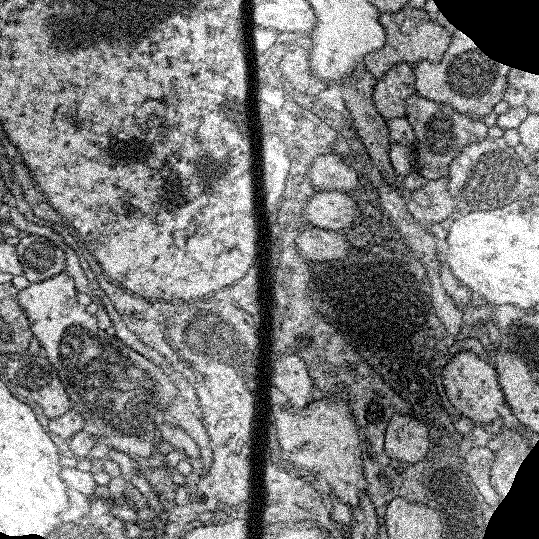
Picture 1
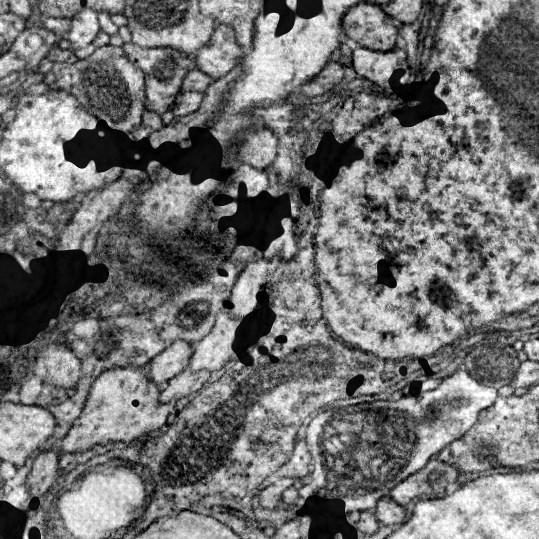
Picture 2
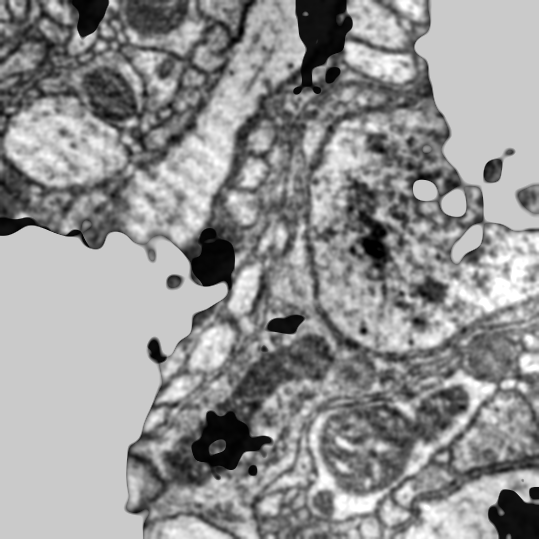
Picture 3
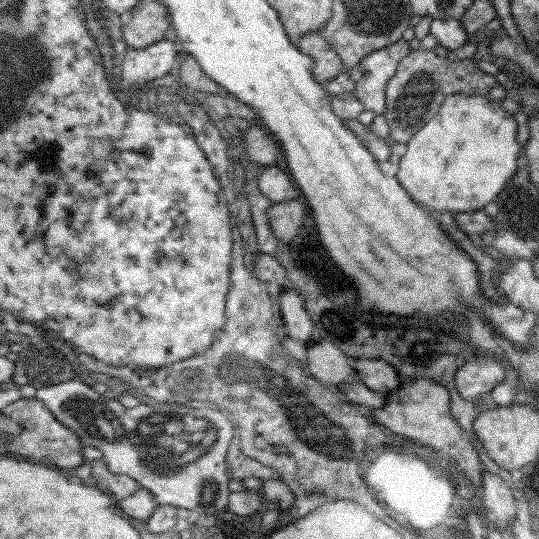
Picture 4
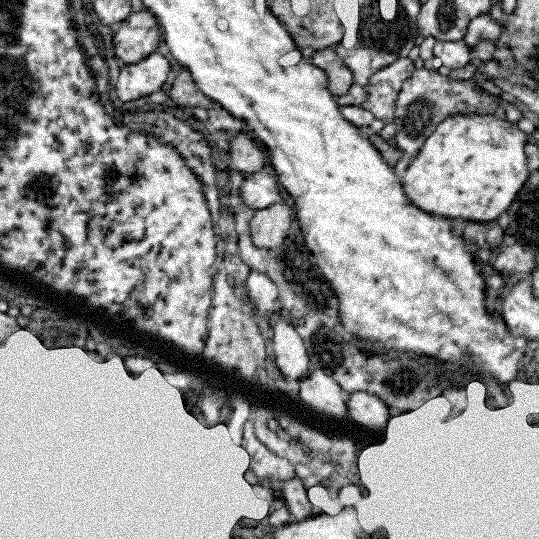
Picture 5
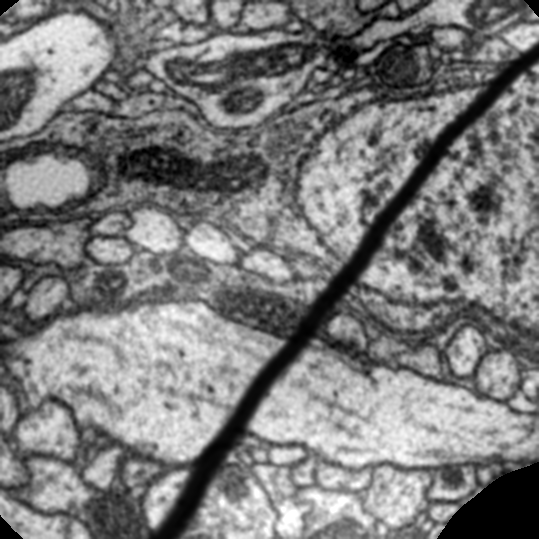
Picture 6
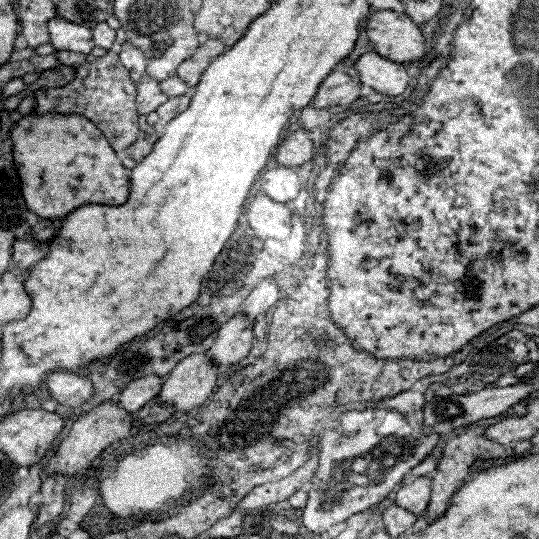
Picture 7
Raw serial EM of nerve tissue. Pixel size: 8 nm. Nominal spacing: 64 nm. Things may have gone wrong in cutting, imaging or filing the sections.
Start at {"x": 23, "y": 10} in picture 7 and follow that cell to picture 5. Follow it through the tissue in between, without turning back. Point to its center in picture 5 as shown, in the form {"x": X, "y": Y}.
{"x": 484, "y": 51}

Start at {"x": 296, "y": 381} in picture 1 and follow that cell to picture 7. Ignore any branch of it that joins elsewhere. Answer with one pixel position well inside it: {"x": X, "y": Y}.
{"x": 134, "y": 397}

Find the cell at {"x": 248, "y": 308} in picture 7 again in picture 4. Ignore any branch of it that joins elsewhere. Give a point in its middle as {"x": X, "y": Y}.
{"x": 266, "y": 269}

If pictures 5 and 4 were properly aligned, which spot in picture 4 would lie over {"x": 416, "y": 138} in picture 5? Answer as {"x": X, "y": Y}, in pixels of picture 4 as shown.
{"x": 409, "y": 131}

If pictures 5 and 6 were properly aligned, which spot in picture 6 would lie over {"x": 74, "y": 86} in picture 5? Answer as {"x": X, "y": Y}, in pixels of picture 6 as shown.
{"x": 517, "y": 308}

